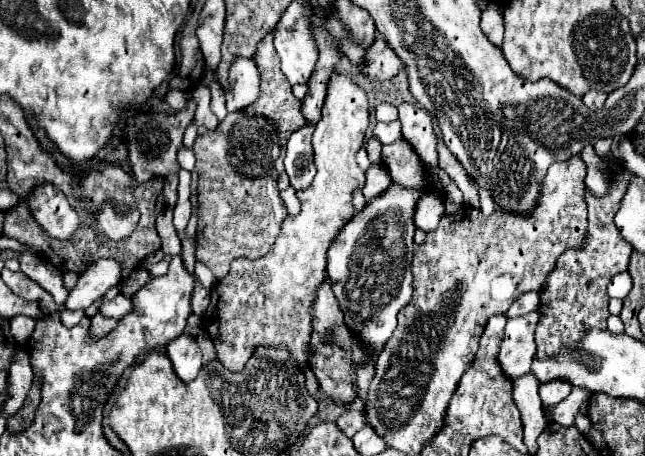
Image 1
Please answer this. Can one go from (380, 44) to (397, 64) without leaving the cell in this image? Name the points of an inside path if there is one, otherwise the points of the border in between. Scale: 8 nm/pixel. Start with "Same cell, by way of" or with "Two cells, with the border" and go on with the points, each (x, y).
Same cell, by way of (378, 57), (387, 60)

